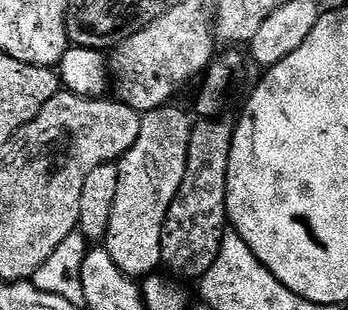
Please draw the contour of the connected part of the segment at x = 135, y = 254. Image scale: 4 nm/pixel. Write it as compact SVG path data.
M165 107L143 114L138 139L118 164L118 189L110 211L106 248L110 259L128 277L144 279L162 265L162 231L170 203L186 175L193 118L180 109Z

